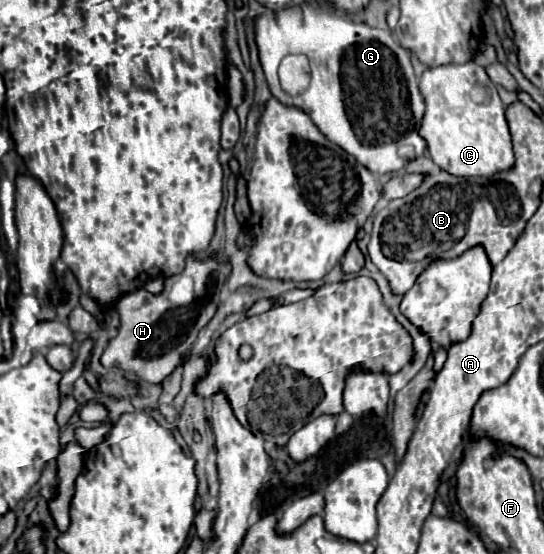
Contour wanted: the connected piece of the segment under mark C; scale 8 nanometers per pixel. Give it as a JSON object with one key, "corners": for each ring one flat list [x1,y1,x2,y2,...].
{"corners":[[475,62,427,68,421,74,419,90,425,100,419,136,427,142,431,160,441,170,453,176,493,176,513,166,505,106,485,68]]}

